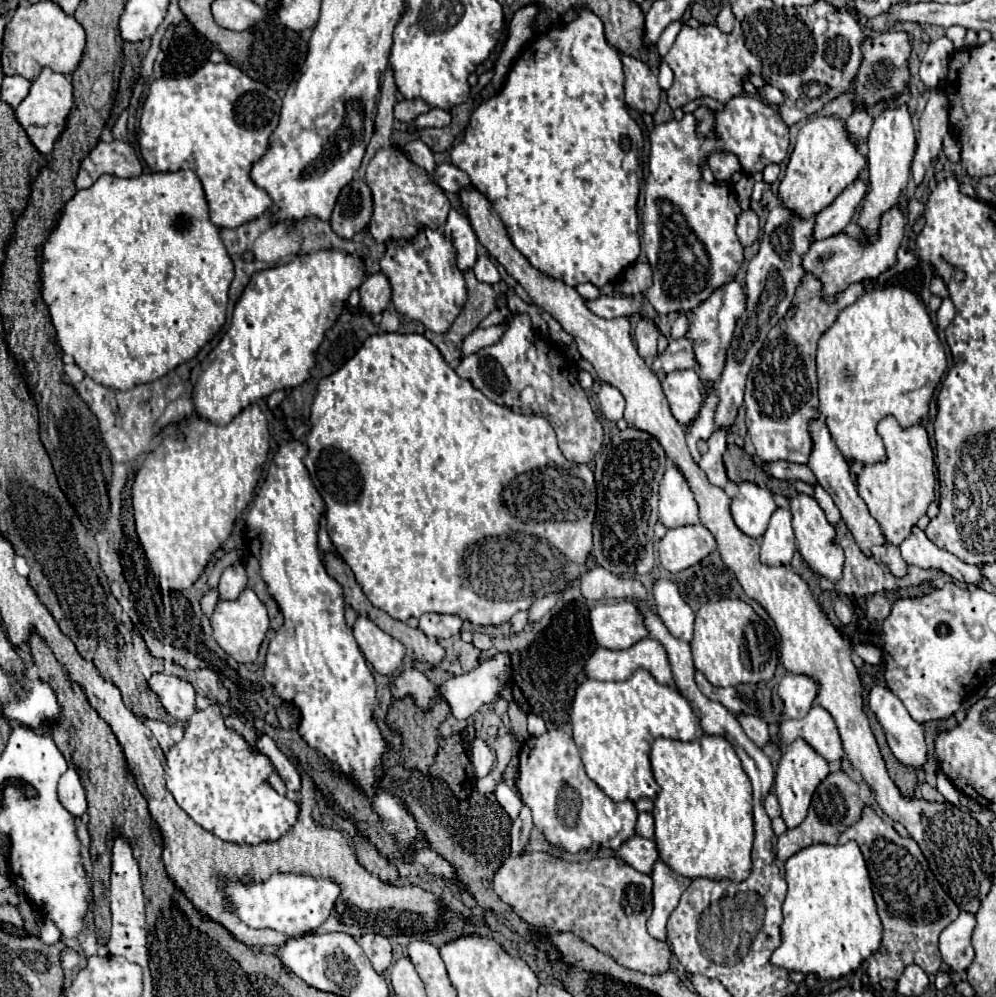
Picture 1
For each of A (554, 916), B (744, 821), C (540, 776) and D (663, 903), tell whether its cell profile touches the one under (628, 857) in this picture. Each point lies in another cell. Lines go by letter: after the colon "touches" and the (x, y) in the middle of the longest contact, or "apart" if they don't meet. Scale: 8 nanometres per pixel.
A: touches (631, 865)
B: touches (657, 848)
C: touches (623, 841)
D: touches (653, 865)

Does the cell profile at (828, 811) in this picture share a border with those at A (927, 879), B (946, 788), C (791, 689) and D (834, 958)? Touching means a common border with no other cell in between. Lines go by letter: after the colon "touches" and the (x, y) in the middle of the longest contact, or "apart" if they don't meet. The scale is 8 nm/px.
A: touches (851, 825)
B: apart
C: apart
D: touches (809, 846)

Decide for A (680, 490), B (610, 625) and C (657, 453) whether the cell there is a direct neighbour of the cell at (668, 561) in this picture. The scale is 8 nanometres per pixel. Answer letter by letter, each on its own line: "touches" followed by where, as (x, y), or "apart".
A: touches (682, 526)
B: apart
C: touches (655, 549)

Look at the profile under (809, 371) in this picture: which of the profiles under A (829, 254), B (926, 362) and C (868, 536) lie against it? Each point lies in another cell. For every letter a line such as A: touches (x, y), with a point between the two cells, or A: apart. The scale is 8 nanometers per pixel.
A: touches (836, 294)
B: touches (817, 349)
C: touches (810, 437)

